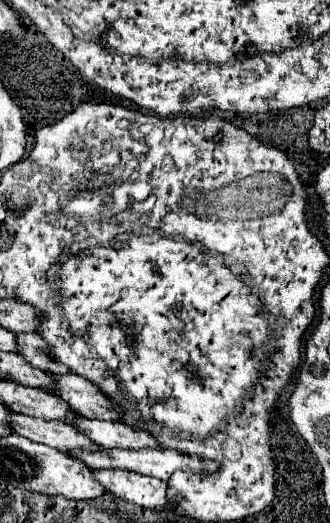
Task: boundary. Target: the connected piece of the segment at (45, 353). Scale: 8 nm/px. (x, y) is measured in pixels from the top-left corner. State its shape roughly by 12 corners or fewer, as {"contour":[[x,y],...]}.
{"contour":[[19,333],[19,353],[53,375],[71,369],[49,353],[39,335]]}

